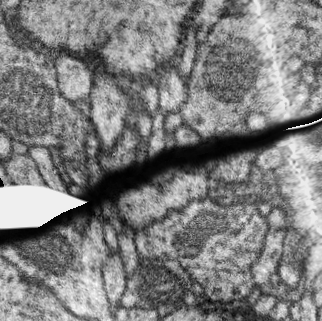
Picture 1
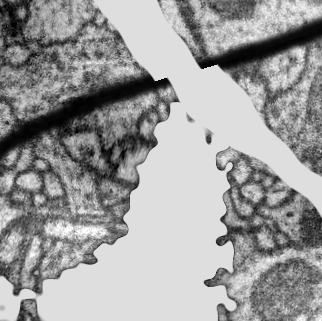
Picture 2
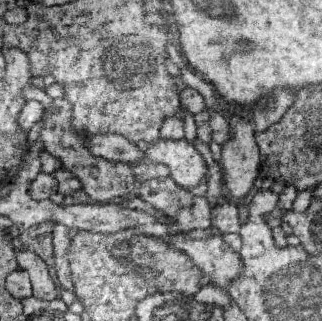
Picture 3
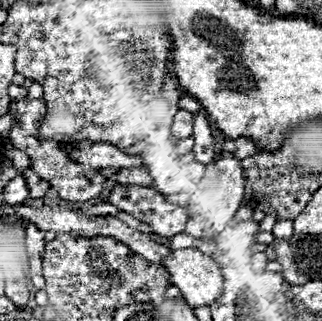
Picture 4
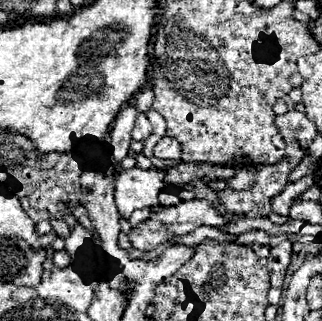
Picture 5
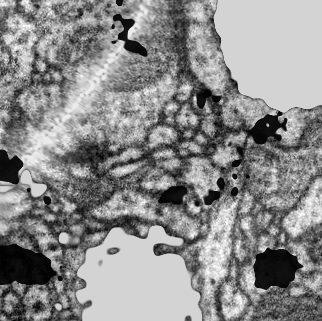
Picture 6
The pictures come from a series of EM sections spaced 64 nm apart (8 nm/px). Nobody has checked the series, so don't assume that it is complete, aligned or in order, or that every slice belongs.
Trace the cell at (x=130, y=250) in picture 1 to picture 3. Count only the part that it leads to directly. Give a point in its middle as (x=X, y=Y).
(x=209, y=295)

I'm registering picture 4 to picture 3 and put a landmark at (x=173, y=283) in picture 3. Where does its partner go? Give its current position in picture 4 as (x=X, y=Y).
(x=147, y=291)

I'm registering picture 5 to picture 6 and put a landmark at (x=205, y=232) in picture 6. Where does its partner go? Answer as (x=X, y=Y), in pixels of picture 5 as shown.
(x=126, y=245)

